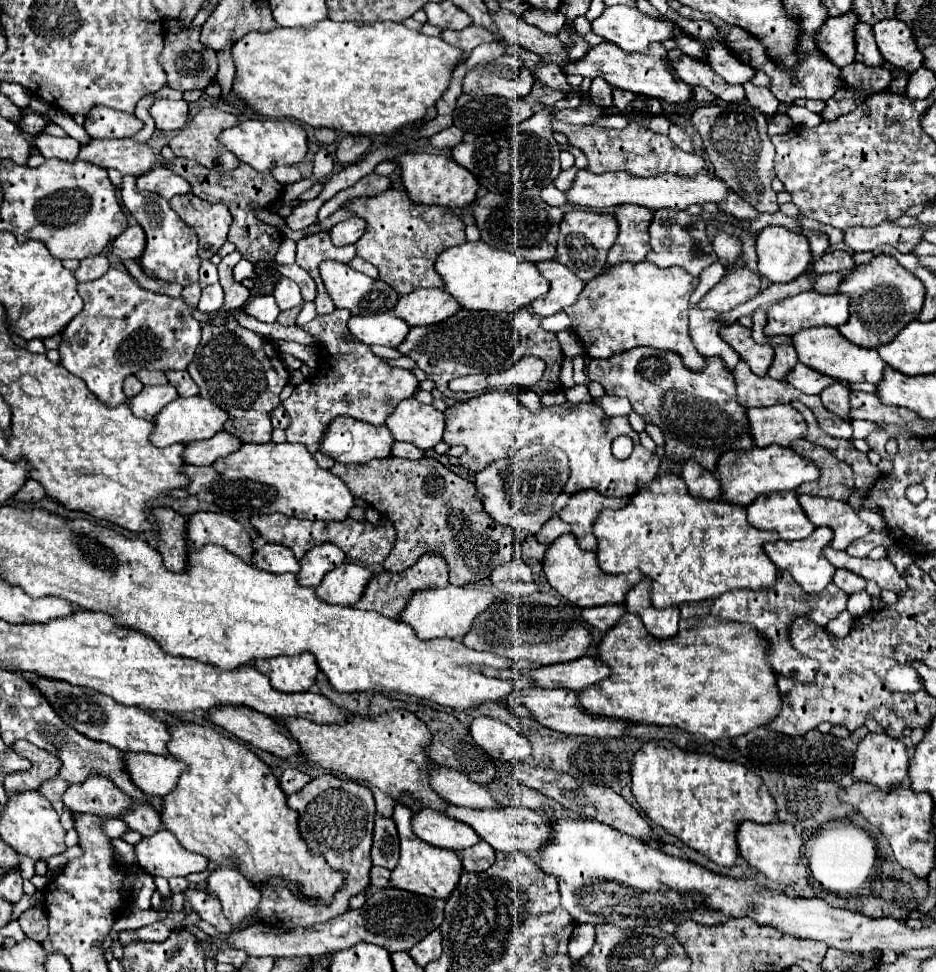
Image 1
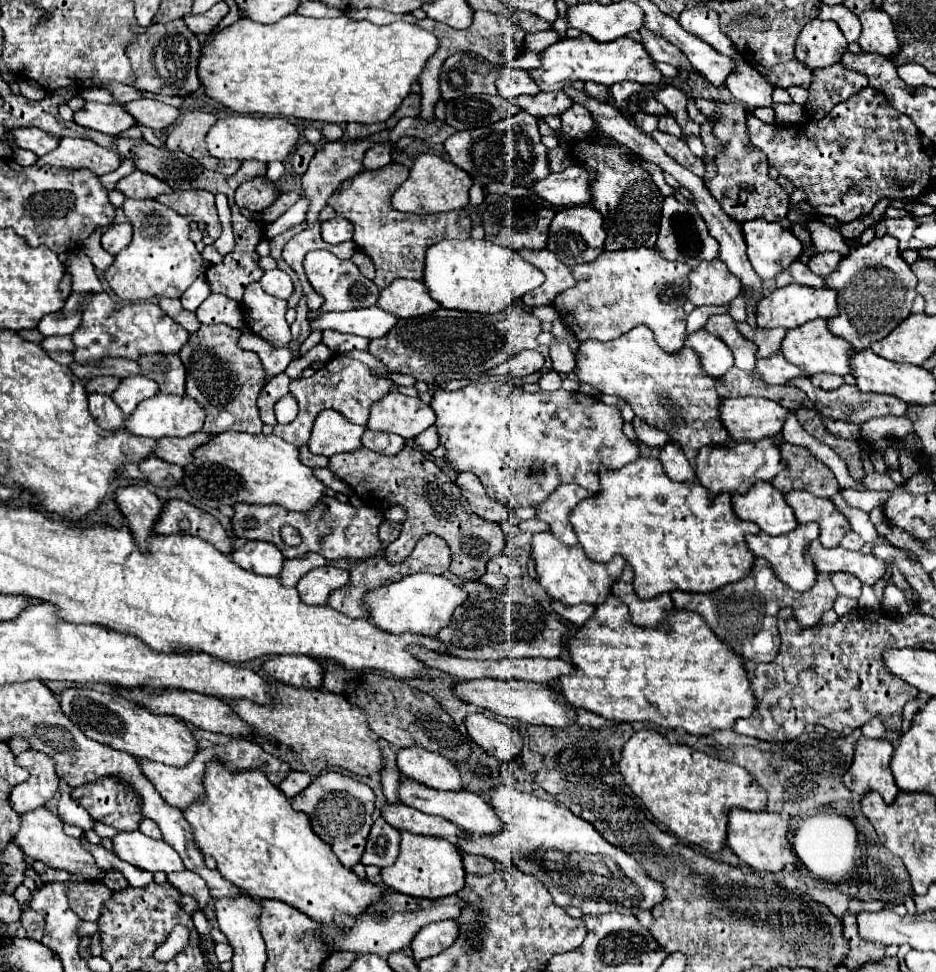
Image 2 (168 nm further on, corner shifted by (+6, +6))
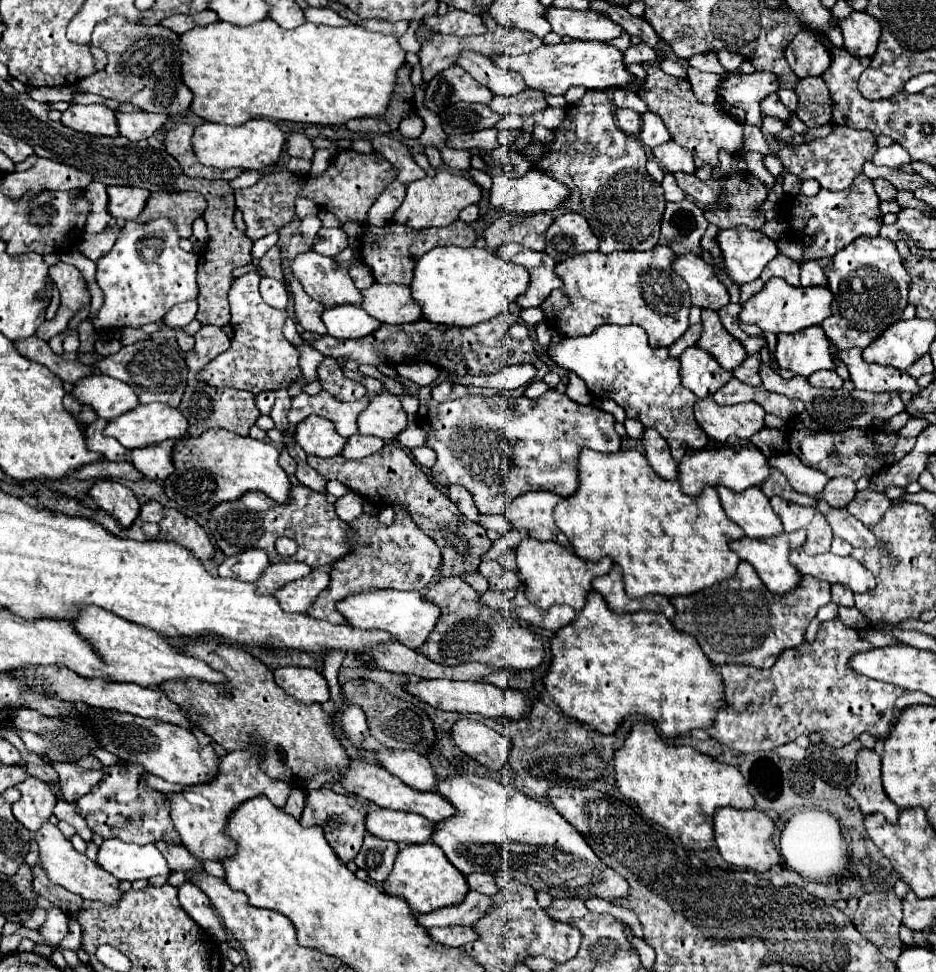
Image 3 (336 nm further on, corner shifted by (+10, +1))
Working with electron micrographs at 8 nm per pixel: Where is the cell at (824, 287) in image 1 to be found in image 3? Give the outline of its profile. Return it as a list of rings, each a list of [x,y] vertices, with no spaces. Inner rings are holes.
[[[777,255],[761,273],[763,281],[769,281],[771,277],[781,277],[791,285],[799,285],[799,265],[785,255]]]

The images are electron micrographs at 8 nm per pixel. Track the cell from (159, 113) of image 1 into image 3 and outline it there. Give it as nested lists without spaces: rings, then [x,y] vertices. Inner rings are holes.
[[[131,111],[131,113],[117,113],[117,129],[119,135],[127,137],[129,141],[149,139],[165,121],[165,115],[159,113],[145,113],[145,111]]]

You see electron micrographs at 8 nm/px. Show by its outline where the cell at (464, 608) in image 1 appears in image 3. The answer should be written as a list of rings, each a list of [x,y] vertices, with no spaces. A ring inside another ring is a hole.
[[[367,591],[367,593],[353,593],[347,595],[347,599],[337,603],[337,611],[345,615],[349,625],[357,629],[383,629],[391,633],[399,643],[417,649],[425,643],[429,633],[433,631],[439,607],[433,607],[433,603],[425,601],[425,597],[419,591]]]

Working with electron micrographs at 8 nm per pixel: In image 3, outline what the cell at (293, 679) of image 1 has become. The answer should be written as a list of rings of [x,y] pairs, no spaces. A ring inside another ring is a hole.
[[[279,667],[275,669],[275,683],[301,703],[325,703],[329,701],[327,681],[315,669],[305,667]]]

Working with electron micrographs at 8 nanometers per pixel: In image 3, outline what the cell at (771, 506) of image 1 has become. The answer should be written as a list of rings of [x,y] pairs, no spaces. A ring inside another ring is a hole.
[[[717,487],[717,493],[727,517],[737,523],[747,537],[759,539],[783,531],[783,525],[771,509],[769,497],[765,497],[761,487],[749,487],[741,493],[727,487]]]

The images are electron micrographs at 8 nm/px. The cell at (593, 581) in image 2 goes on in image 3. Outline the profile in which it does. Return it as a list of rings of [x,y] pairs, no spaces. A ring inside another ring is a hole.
[[[527,537],[517,547],[517,569],[523,579],[525,597],[539,609],[547,609],[551,605],[571,605],[575,611],[581,611],[585,597],[591,591],[591,581],[608,573],[615,564],[617,565],[611,557],[601,557],[599,561],[579,559],[573,549],[563,547],[555,541],[543,543]]]

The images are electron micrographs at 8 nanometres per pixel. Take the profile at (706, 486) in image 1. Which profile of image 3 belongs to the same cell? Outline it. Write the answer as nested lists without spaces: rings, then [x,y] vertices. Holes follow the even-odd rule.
[[[645,429],[641,443],[645,445],[645,457],[649,459],[649,465],[661,479],[675,479],[677,463],[671,459],[671,451],[667,441],[653,429]]]

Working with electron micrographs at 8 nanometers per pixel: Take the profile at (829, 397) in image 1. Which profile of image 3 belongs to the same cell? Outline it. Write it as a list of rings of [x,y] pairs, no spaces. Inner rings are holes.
[[[815,371],[815,375],[809,377],[809,383],[813,387],[827,387],[827,389],[839,389],[843,385],[843,379],[835,371]]]

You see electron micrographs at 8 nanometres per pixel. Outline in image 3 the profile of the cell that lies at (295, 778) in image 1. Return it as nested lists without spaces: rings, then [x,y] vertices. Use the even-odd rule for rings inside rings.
[[[293,789],[291,795],[289,795],[289,799],[287,799],[285,811],[287,811],[291,817],[299,819],[301,813],[303,813],[303,805],[305,805],[305,793],[299,791],[299,789]]]

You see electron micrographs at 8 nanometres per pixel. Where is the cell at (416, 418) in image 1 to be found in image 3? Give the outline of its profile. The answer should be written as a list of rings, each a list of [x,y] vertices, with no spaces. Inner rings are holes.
[[[387,391],[373,395],[369,399],[369,405],[359,415],[359,433],[361,435],[373,435],[379,439],[395,439],[405,427],[407,427],[407,413],[403,411],[399,397],[395,397]]]

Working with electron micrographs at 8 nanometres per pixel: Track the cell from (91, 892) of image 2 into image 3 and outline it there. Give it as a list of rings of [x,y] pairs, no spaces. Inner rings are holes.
[[[37,863],[35,867],[33,867],[33,885],[35,885],[35,891],[41,895],[41,897],[45,897],[45,899],[49,899],[51,903],[55,903],[63,913],[67,913],[69,917],[75,917],[77,915],[77,911],[81,909],[81,905],[83,905],[83,899],[81,897],[77,897],[77,895],[73,895],[73,893],[69,893],[67,889],[63,889],[63,887],[59,887],[59,885],[55,885],[55,883],[51,883],[49,879],[47,879],[47,875],[45,875],[45,871],[43,871],[43,867],[39,867],[41,863]]]

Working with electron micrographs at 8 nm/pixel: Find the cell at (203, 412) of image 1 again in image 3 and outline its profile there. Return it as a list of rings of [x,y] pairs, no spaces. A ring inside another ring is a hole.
[[[151,403],[151,405],[137,405],[135,409],[111,419],[103,431],[103,435],[117,439],[125,449],[137,449],[147,447],[165,439],[181,439],[187,435],[187,419],[181,415],[179,409],[167,407],[165,403]]]

